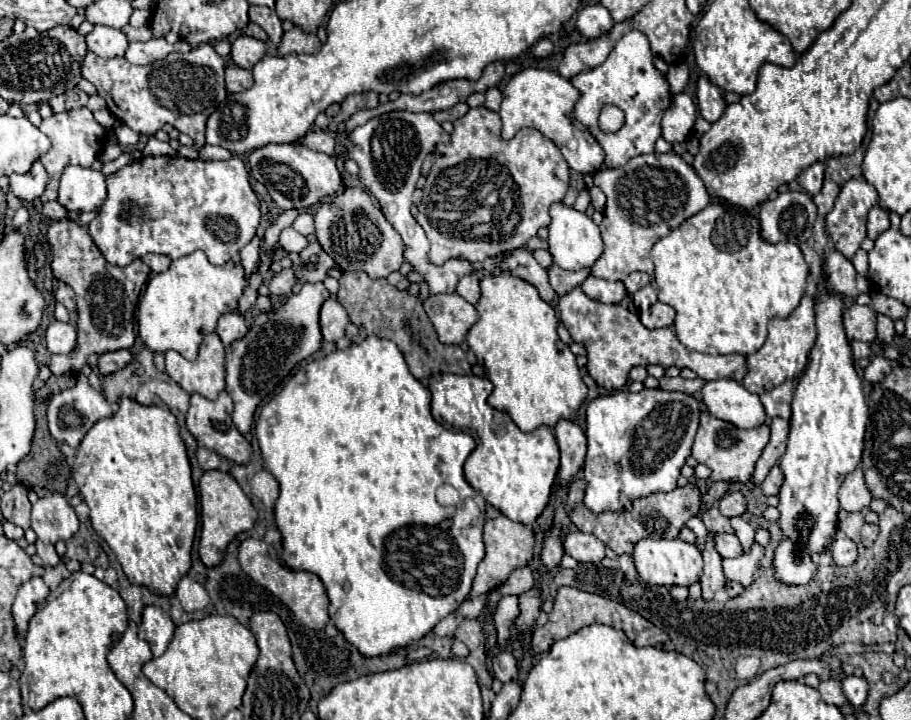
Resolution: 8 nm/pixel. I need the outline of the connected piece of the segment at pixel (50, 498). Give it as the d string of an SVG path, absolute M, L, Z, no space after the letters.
M49 493L33 505L31 529L43 543L67 541L79 531L73 507L59 493Z

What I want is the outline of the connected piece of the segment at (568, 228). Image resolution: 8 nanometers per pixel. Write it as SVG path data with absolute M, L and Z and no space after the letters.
M555 203L551 207L551 225L549 229L549 253L553 255L553 263L561 269L579 271L585 267L593 267L597 257L603 253L603 241L599 235L599 227L585 213L575 211L573 207L565 207L563 203Z

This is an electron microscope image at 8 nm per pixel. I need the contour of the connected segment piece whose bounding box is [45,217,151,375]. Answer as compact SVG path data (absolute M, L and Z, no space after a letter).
M65 217L55 221L47 229L47 245L51 253L51 271L53 275L67 283L77 297L77 333L79 341L77 347L67 355L51 355L49 369L53 375L63 375L69 371L81 371L87 363L91 353L107 353L119 349L131 349L135 343L133 331L133 313L135 313L135 299L141 287L147 283L151 269L141 261L135 259L131 265L117 267L111 265L99 247L93 243L85 225L79 225L75 219Z

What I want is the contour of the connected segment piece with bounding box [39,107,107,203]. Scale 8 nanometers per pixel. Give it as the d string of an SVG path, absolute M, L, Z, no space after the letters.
M79 107L73 111L63 111L63 113L55 113L49 119L43 119L41 127L39 127L53 143L53 147L41 155L41 163L45 165L47 173L49 173L49 185L45 189L45 193L41 195L41 201L53 201L57 199L57 189L59 189L59 179L61 173L67 165L79 165L79 167L91 167L91 163L97 159L101 147L105 145L105 137L107 137L107 129L103 129L95 119L93 113L87 107Z

